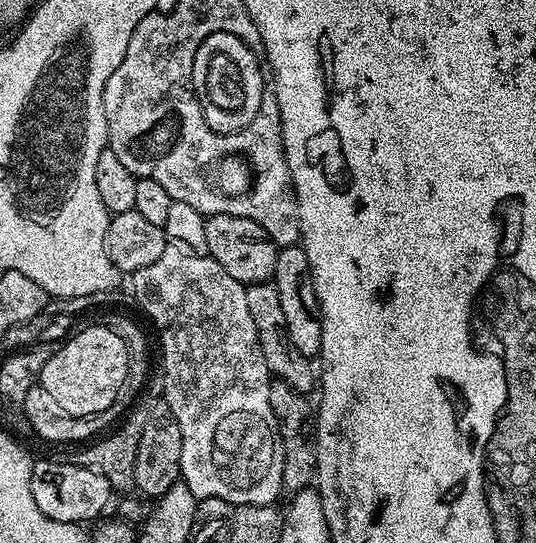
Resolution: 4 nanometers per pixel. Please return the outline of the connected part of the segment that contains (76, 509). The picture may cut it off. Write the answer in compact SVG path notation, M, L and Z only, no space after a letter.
M48 456L41 462L39 459L32 463L32 491L34 504L42 508L47 518L77 524L88 524L99 519L107 511L104 509L107 508L108 501L114 497L112 485L106 476L94 472L89 466L58 463Z

